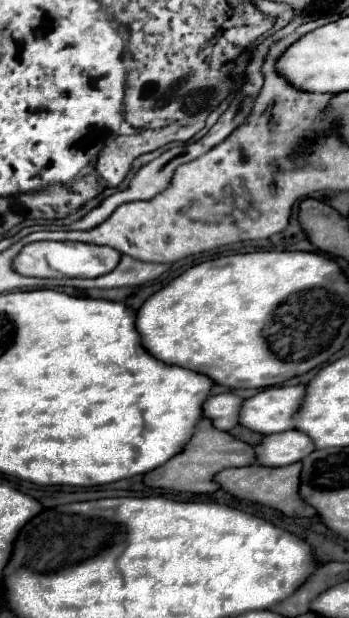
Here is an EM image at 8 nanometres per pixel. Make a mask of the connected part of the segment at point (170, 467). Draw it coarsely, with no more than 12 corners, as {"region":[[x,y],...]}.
{"region":[[201,419],[145,485],[213,493],[215,475],[253,465],[255,445]]}

